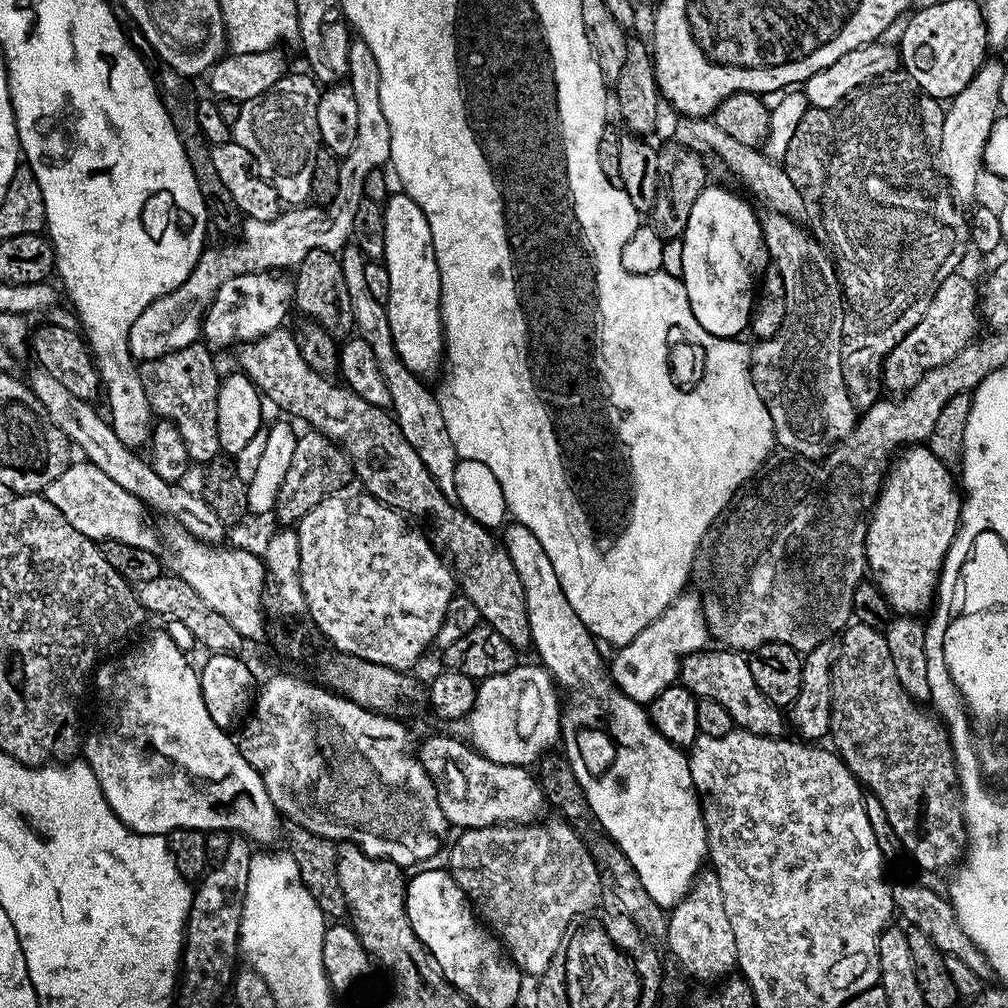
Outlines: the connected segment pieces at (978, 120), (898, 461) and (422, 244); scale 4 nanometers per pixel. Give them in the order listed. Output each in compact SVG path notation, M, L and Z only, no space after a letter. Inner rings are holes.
M987 59L966 88L949 103L945 111L942 128L940 160L945 179L959 205L965 206L974 196L978 186L978 176L983 169L985 144L993 122L999 117L1002 105L1000 92L1002 77L1007 67L998 60Z
M908 446L891 461L890 471L880 485L880 495L868 517L867 571L871 582L880 589L893 613L919 617L933 607L940 571L948 557L956 531L960 529L962 496L958 491L957 481L955 484L952 480L955 480L953 473L948 472L946 466L938 462L938 458L934 458L927 446Z
M403 190L397 191L397 196L389 195L382 207L386 222L386 250L382 263L390 274L390 298L386 302L386 307L392 336L408 368L417 376L428 378L431 372L442 368L442 361L446 356L444 319L440 317L440 271L432 245L430 222L426 222L426 214L418 206L418 202L414 202Z

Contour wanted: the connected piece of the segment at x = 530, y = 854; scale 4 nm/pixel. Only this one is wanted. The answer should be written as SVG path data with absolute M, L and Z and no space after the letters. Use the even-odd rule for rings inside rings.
M555 816L546 822L495 824L465 829L459 833L450 852L448 870L466 892L469 903L503 942L509 955L525 974L540 977L558 950L569 926L582 915L591 913L604 892L604 876L589 845L580 841L571 823Z

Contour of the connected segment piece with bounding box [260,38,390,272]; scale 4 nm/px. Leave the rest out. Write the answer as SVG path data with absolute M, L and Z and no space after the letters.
M353 39L348 58L348 75L346 82L354 90L354 102L358 102L358 142L354 142L354 150L340 160L339 186L334 190L330 211L321 205L304 204L281 211L272 220L260 223L262 236L262 254L260 254L260 271L288 270L297 267L311 250L322 249L339 253L349 243L352 234L354 213L358 211L358 202L366 199L364 187L369 187L374 174L380 167L390 161L390 125L386 122L386 114L382 110L380 97L380 75L378 62L374 62L374 54L370 54L370 46L362 39Z

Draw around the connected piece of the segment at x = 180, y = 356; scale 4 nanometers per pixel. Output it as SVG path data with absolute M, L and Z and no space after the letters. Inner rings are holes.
M200 347L184 348L180 352L170 353L159 360L151 361L142 379L153 413L171 422L180 432L180 439L186 446L189 461L196 463L197 460L200 466L204 466L216 456L221 455L218 410L216 409L221 377L216 376L215 362L204 360L208 356L209 349ZM156 374L158 374L158 382L156 382Z

